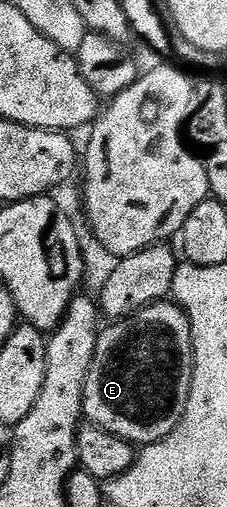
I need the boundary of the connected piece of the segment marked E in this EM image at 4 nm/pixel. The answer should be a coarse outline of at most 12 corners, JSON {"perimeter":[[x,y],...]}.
{"perimeter":[[175,302],[100,329],[84,419],[134,446],[187,406],[193,339]]}

